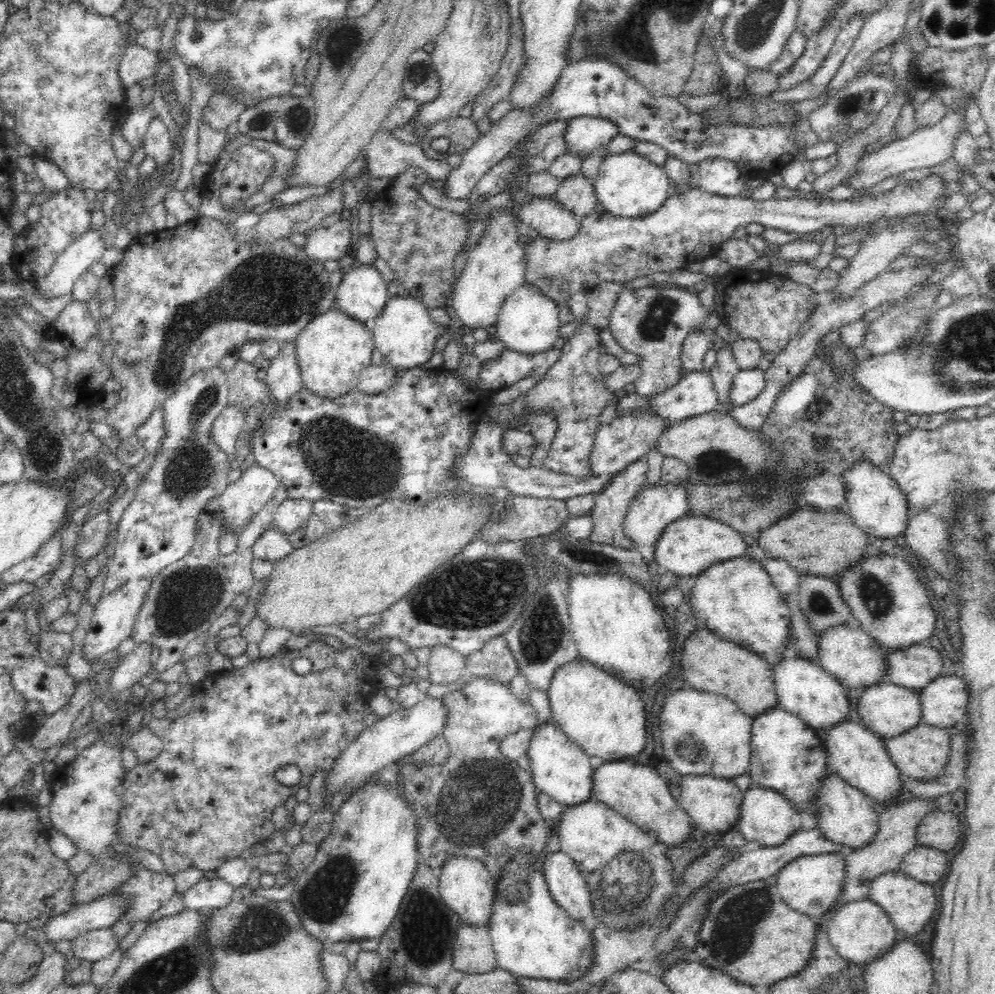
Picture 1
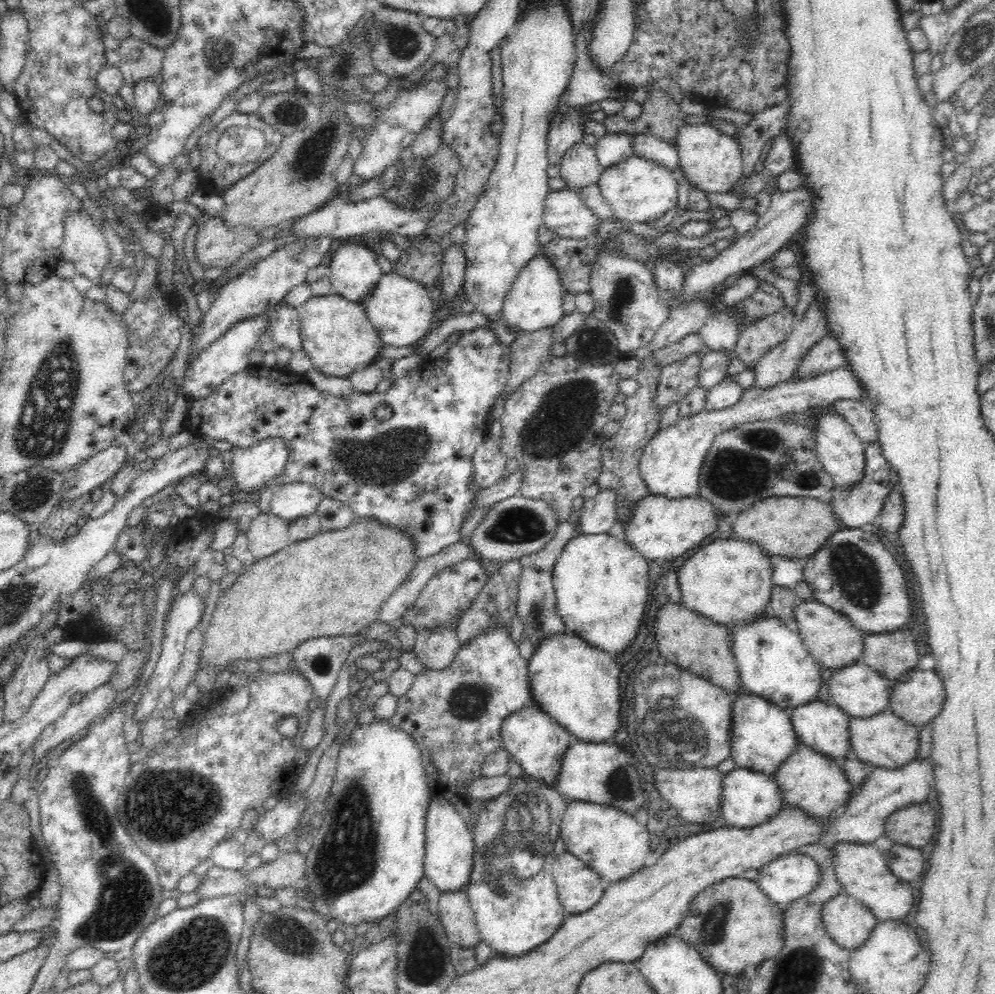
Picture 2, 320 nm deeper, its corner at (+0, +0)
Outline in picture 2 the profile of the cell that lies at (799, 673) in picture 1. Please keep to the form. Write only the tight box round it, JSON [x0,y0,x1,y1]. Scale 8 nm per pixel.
[728,612,822,710]

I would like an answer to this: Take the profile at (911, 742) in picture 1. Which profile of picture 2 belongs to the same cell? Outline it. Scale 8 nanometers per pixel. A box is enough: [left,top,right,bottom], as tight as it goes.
[848,710,918,768]

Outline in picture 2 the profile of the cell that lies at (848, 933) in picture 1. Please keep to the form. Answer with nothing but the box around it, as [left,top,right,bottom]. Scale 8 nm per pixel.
[820,893,878,951]

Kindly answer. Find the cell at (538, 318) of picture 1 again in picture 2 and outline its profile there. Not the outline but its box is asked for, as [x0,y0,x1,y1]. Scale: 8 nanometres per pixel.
[500,251,565,332]

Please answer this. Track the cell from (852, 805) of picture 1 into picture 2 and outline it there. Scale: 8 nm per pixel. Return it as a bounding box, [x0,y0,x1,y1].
[771,743,852,818]

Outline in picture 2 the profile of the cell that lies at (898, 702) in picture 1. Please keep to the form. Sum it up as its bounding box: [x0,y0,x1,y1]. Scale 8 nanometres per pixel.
[827,662,893,718]

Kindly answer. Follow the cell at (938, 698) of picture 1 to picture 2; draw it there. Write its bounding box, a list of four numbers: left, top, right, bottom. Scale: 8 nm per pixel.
[887,668,944,728]

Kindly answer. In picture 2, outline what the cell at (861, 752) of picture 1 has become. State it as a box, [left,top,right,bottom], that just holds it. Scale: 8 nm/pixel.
[790,699,853,761]

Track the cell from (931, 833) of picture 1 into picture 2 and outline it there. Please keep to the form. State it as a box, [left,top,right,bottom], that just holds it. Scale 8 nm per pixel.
[884,801,938,849]

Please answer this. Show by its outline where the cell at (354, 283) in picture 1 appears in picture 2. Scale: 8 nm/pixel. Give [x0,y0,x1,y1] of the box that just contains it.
[330,244,382,302]

